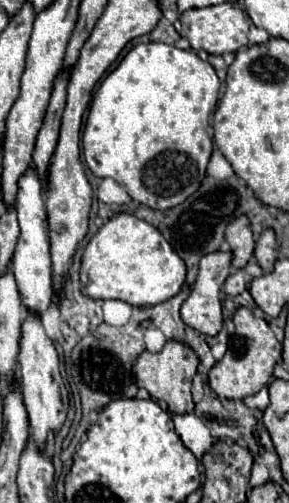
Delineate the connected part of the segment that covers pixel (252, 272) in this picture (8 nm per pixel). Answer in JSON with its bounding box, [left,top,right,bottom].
[224,258,262,296]

